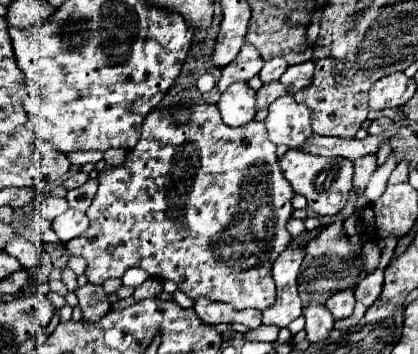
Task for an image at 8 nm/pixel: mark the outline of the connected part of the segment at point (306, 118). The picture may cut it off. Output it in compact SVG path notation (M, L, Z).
M290 94L270 104L268 112L266 128L274 144L302 148L314 136L312 110L306 104L298 104Z

